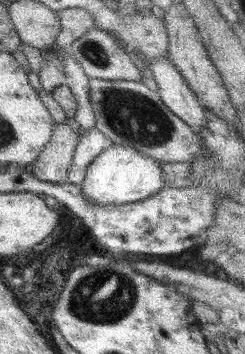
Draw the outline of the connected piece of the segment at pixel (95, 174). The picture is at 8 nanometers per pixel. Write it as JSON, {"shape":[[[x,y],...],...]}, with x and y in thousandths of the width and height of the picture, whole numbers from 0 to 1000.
{"shape":[[[457,410],[359,466],[347,503],[322,523],[367,573],[392,579],[506,579],[580,568],[657,537],[673,523],[653,455],[596,444],[518,412]]]}

